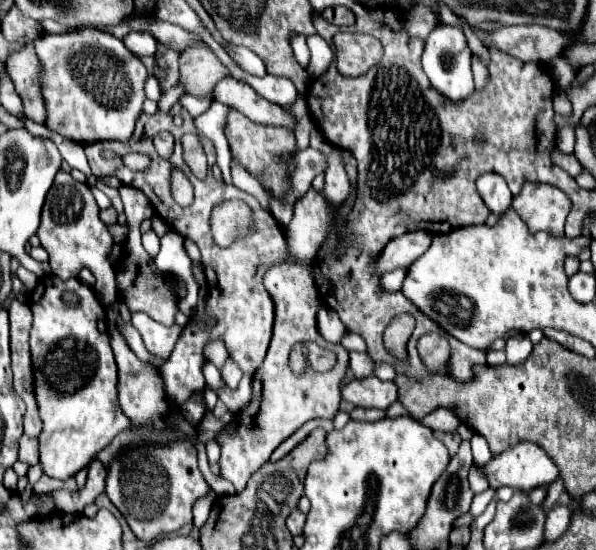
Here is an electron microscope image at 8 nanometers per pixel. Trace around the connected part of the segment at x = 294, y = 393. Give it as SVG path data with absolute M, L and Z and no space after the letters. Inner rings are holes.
M313 186L307 190L299 202L295 202L295 214L293 220L287 226L285 240L289 248L289 258L285 262L279 262L277 266L271 266L265 272L263 284L267 286L267 292L273 298L275 304L275 324L273 324L273 338L267 350L267 356L263 364L257 368L253 378L253 400L249 406L245 406L239 414L239 432L237 436L227 436L225 430L219 432L221 442L221 476L229 480L237 492L241 492L249 480L249 476L261 468L271 452L287 440L299 426L303 426L307 420L313 418L333 418L339 410L341 402L341 380L347 370L347 350L341 344L329 344L325 342L315 326L315 314L321 304L319 290L313 282L313 276L309 274L309 262L317 256L317 248L323 244L323 240L329 234L329 228L333 224L335 216L333 210L329 210L329 202L323 196L321 190L315 190ZM297 342L315 342L327 350L333 350L337 354L337 364L329 372L315 372L307 370L303 376L295 376L289 370L289 352Z

